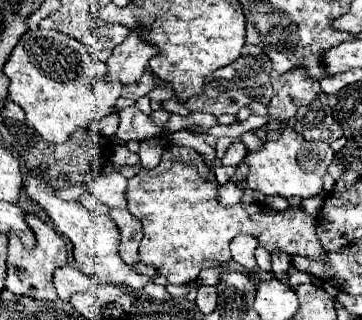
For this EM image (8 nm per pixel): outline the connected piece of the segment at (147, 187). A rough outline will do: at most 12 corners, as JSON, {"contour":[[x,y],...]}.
{"contour":[[168,144],[128,180],[140,260],[172,284],[230,262],[238,234],[324,260],[316,218],[216,202],[214,172]]}

